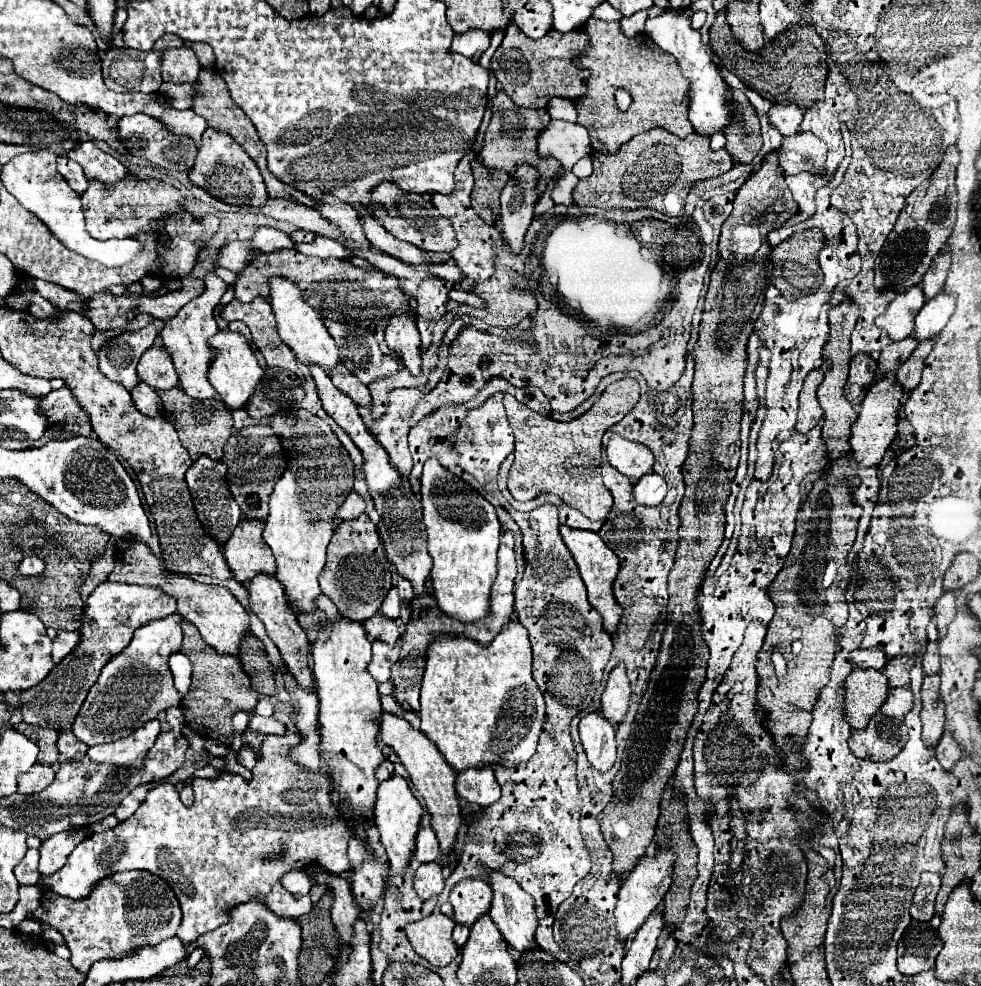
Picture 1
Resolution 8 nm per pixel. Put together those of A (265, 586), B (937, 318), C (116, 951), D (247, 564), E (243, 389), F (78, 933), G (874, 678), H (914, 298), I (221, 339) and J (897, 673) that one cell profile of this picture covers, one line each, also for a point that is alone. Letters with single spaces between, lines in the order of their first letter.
A
B
C F
D
E I
G
H
J

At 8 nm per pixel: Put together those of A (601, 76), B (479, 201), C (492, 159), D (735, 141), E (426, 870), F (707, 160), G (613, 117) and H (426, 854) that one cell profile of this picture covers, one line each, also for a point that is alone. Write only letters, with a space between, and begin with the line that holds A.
A G
B
C
D
E
F
H

